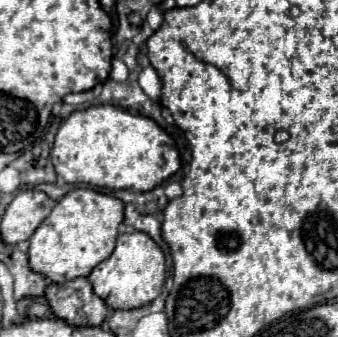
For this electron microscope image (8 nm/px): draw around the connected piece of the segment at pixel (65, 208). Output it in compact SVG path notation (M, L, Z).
M92 188L68 192L32 234L28 248L30 268L56 284L64 284L78 276L88 276L96 264L112 254L122 218L124 204L110 194L100 194Z

